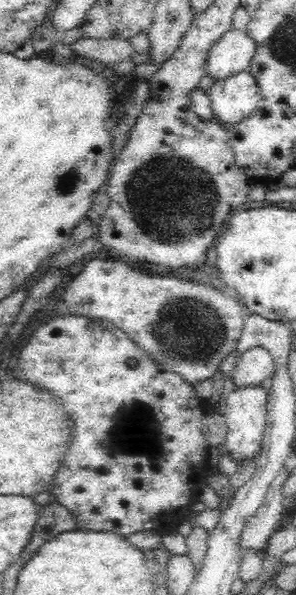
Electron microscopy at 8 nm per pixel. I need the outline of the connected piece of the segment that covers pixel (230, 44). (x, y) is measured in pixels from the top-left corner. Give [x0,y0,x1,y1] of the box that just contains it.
[206,28,257,81]

